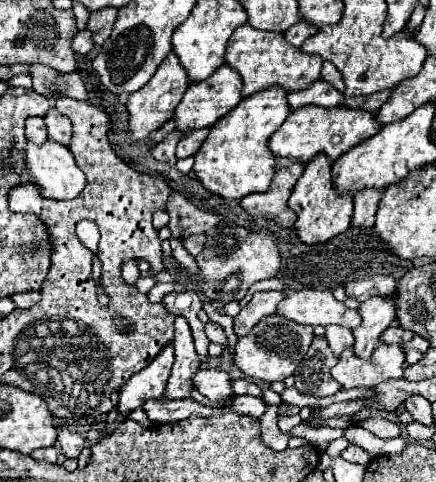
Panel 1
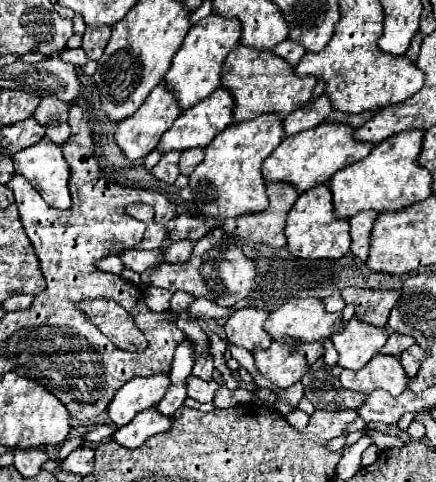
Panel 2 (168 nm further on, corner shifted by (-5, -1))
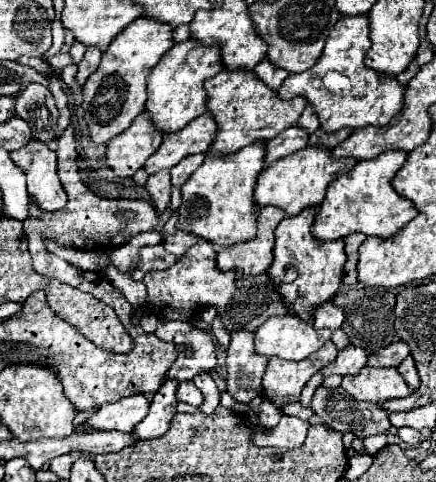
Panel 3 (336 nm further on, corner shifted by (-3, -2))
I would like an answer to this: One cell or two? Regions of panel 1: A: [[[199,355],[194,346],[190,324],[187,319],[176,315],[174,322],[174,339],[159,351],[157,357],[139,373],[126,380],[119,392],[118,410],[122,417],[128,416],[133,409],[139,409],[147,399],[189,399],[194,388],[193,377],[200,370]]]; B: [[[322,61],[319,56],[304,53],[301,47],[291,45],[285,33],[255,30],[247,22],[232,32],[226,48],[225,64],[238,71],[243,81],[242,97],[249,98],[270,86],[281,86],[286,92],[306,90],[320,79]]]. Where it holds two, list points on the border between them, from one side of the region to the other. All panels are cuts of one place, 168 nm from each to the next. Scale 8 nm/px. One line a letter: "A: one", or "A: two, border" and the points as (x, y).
A: two, border (171, 343), (174, 360), (163, 391), (164, 397)
B: one

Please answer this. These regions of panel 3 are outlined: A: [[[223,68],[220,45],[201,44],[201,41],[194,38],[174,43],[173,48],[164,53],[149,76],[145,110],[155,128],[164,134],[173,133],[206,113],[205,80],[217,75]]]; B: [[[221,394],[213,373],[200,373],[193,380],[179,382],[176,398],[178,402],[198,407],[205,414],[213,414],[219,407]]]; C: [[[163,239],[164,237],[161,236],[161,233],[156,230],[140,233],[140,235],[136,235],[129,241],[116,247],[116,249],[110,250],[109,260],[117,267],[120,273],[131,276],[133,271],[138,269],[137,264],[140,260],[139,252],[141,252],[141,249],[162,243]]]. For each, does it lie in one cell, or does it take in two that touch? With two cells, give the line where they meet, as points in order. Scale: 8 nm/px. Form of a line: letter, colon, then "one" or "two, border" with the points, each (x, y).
A: one
B: two, border (193, 380), (203, 398), (199, 407)
C: one

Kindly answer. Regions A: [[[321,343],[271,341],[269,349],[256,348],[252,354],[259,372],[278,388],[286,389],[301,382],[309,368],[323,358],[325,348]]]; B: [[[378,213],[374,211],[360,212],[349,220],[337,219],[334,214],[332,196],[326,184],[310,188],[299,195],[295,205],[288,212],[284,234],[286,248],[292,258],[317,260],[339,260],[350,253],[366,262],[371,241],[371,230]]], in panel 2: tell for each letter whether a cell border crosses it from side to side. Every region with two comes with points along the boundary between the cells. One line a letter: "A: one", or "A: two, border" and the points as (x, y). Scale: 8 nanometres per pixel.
A: one
B: two, border (349, 220), (349, 236), (350, 252)

